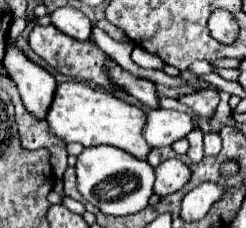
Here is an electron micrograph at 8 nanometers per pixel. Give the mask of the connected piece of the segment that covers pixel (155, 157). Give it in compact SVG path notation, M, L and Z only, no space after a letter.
M153 148L151 150L151 154L149 154L147 161L154 168L165 161L165 158L181 158L181 160L185 160L187 156L183 154L183 156L179 156L179 154L175 154L171 148Z

